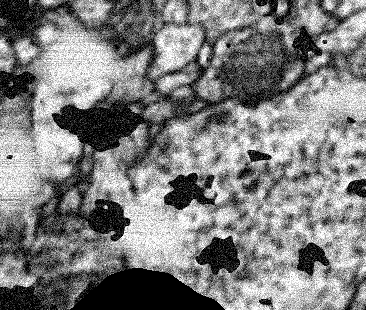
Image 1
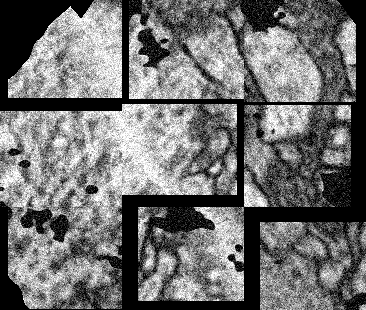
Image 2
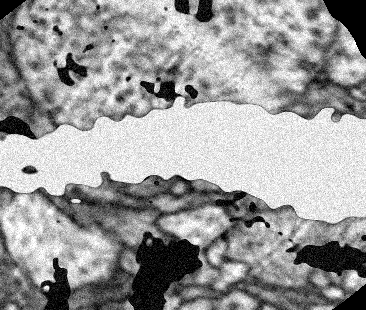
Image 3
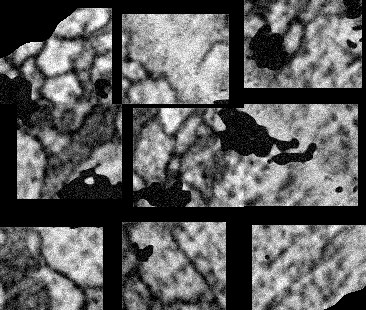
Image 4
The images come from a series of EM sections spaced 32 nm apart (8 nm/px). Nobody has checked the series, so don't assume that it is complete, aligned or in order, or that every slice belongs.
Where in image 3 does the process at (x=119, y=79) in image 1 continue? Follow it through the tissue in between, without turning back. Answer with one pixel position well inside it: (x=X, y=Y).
(x=133, y=227)

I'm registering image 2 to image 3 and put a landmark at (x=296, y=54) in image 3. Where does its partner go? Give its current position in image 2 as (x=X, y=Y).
(x=71, y=278)

